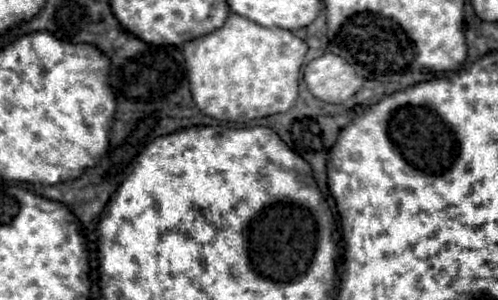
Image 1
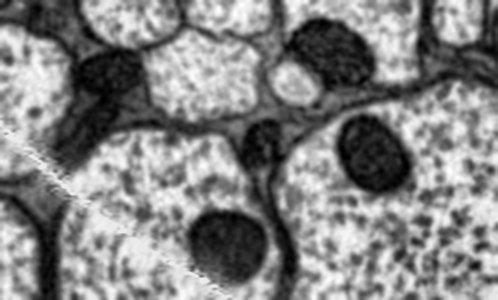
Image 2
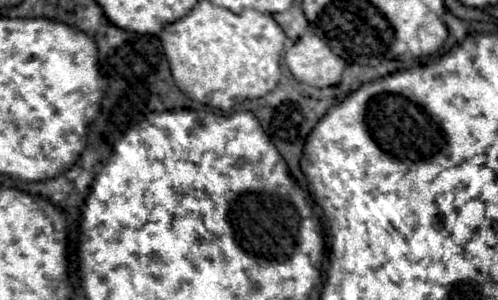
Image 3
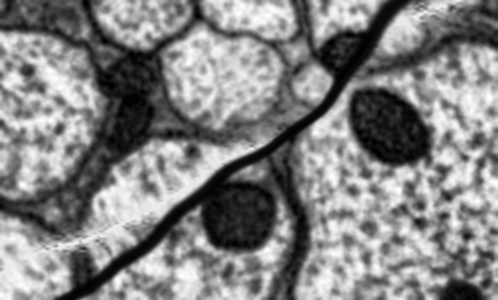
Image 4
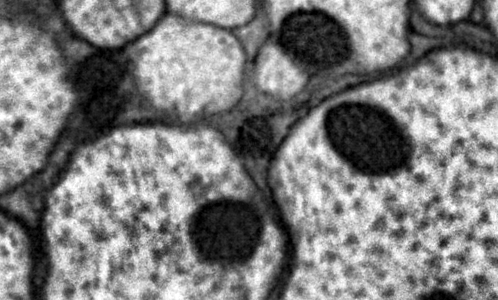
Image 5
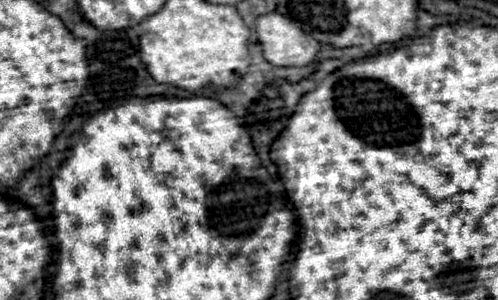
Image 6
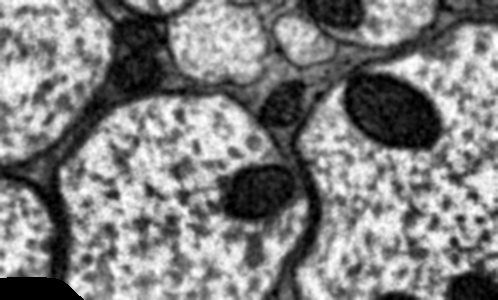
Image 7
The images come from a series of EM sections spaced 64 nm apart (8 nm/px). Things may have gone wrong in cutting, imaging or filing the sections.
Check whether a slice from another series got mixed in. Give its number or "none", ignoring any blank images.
none

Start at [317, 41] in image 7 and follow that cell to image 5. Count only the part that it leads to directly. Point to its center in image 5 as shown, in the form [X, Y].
[275, 73]

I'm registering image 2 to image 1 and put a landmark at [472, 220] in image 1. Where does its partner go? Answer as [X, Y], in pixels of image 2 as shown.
[412, 236]

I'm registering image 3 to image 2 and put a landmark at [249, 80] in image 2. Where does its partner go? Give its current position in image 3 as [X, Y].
[268, 60]

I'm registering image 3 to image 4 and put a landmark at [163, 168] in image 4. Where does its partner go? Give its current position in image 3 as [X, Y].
[170, 139]

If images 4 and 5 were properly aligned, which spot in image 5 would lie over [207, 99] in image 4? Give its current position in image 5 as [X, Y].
[175, 93]

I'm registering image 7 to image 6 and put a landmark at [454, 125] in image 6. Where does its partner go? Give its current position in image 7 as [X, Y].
[468, 132]

